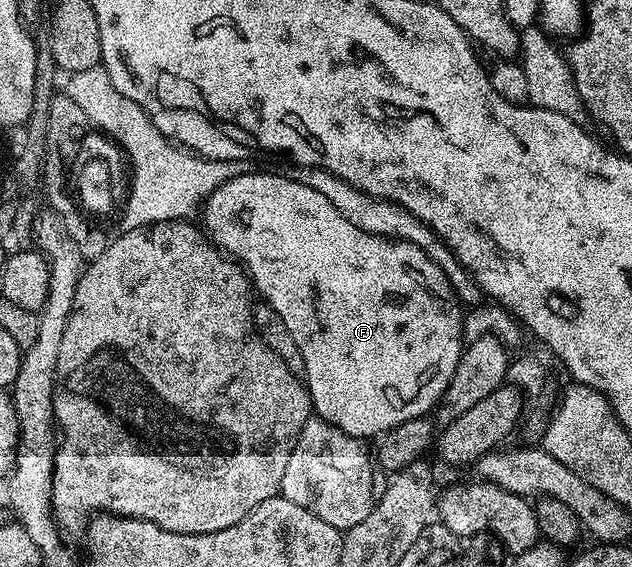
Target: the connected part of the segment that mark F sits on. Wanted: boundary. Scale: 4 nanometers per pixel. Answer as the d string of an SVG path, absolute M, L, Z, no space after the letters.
M252 171L219 185L219 189L215 189L215 193L205 200L200 222L213 246L244 266L252 290L268 307L275 309L279 317L283 317L283 325L287 325L291 337L295 337L295 345L299 345L299 353L303 353L303 382L309 388L314 412L331 425L343 429L343 433L362 441L369 441L372 435L380 437L391 428L403 425L403 421L428 416L440 404L448 389L463 350L463 308L453 294L453 287L443 269L439 269L439 265L435 265L435 261L431 261L431 257L427 257L427 253L415 245L401 239L384 239L381 235L363 233L363 229L347 221L347 217L343 217L339 209L335 209L335 205L323 197L323 193L307 189L307 185L300 183L296 177L289 176L288 179L285 175L272 175L269 171Z

